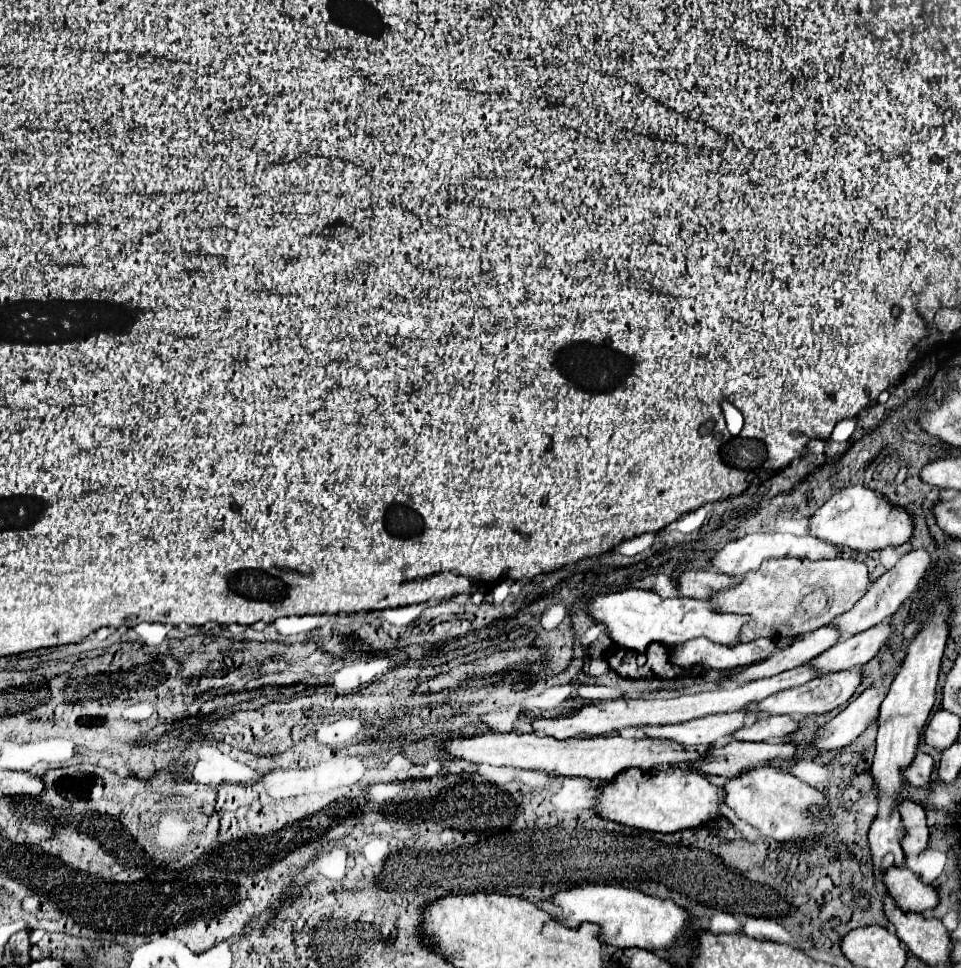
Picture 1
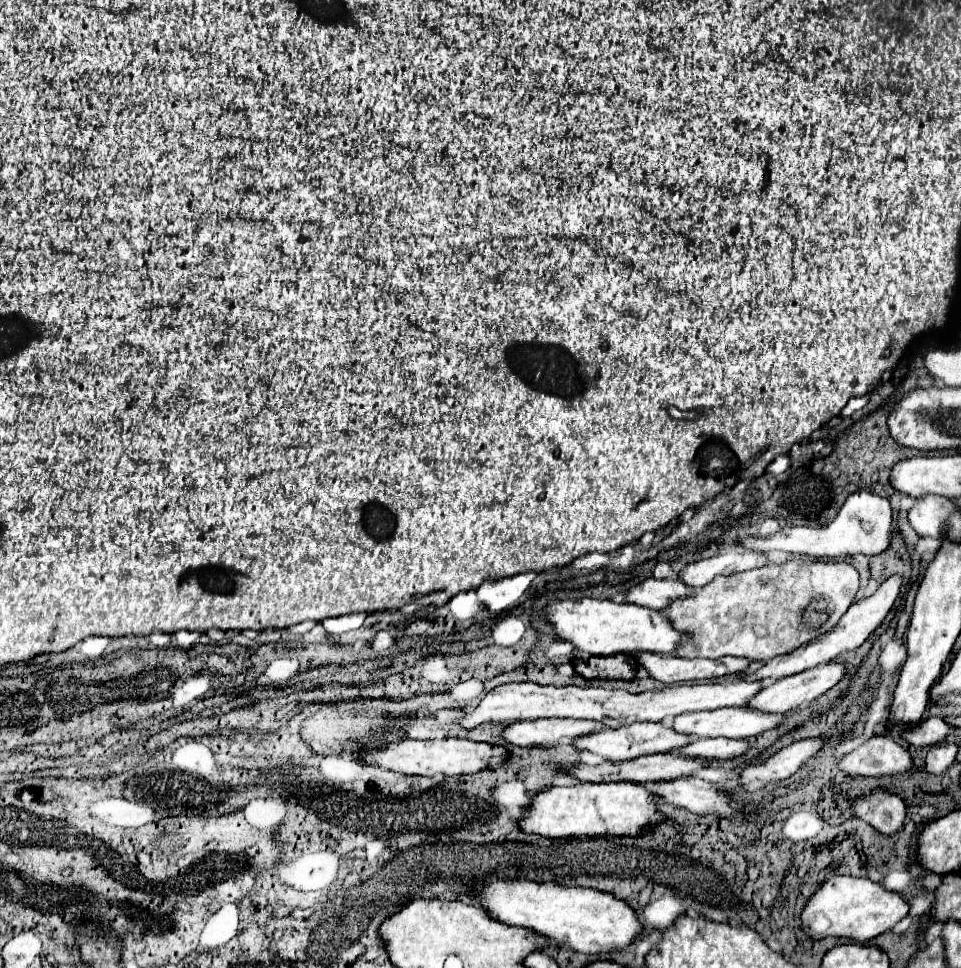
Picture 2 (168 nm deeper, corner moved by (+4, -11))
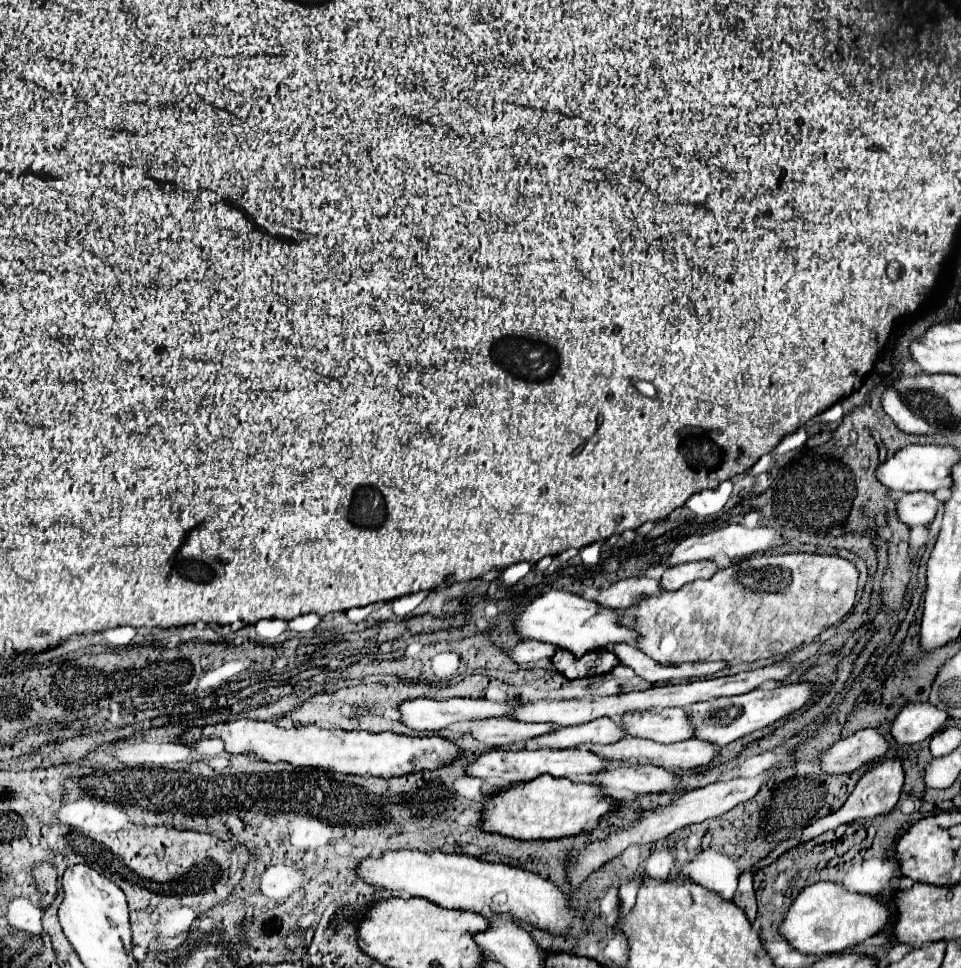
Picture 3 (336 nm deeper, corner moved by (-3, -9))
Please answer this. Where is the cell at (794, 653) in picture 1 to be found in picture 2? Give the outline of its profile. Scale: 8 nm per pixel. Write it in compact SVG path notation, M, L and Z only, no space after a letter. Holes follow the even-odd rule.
M723 680L717 684L689 684L689 686L669 686L665 690L629 694L625 690L605 690L605 688L579 688L579 686L539 686L533 682L503 684L491 690L473 712L463 712L459 718L463 728L475 728L483 722L517 722L517 720L537 720L537 718L577 718L577 720L597 720L607 728L621 728L633 722L661 722L667 716L677 716L683 712L697 710L717 710L725 706L745 706L765 682L745 682L745 680Z

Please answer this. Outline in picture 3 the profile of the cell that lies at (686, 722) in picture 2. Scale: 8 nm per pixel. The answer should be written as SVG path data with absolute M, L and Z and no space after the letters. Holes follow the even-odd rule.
M664 708L662 712L630 712L622 716L630 736L650 738L662 744L694 738L694 724L684 708Z

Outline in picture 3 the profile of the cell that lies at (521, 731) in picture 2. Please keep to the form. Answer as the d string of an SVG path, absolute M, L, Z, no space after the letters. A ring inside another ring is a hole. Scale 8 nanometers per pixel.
M490 718L490 720L480 720L480 722L472 722L470 724L470 734L492 746L504 746L504 744L512 744L512 742L528 742L536 736L544 736L550 734L554 730L560 730L564 726L554 724L554 722L518 722L512 718Z

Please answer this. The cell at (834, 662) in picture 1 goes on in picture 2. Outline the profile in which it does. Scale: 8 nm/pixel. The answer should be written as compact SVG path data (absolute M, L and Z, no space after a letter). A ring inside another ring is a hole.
M829 662L829 664L819 664L811 670L805 670L801 674L789 676L789 678L781 678L769 686L765 686L757 696L753 696L747 706L749 708L757 708L759 712L769 712L769 714L785 714L789 710L799 708L801 704L809 704L815 698L819 698L821 694L825 694L831 686L835 686L841 678L845 676L845 666L839 662Z

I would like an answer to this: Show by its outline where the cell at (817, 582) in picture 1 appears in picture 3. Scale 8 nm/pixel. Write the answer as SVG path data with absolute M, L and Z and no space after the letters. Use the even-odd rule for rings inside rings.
M754 554L752 558L744 558L738 564L732 564L728 568L724 568L720 574L714 574L708 580L696 580L690 582L688 586L682 586L680 590L674 592L662 592L660 596L652 596L642 600L638 606L624 610L624 626L638 626L636 630L640 630L640 642L636 642L640 646L640 650L644 650L650 658L654 658L656 662L664 662L664 664L682 664L682 662L700 662L700 660L726 660L730 664L738 664L738 662L754 662L760 658L772 658L772 656L780 656L780 654L788 654L804 644L814 642L820 632L824 632L826 628L842 622L846 618L846 614L850 614L850 610L854 608L854 600L856 600L856 590L858 590L858 570L852 562L840 558L840 556L822 556L822 554Z

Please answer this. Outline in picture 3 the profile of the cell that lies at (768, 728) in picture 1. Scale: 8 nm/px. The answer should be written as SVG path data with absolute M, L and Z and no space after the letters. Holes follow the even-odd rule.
M624 738L616 744L608 744L608 746L588 746L588 750L596 752L596 754L600 754L600 756L612 760L612 762L624 760L624 762L632 762L632 764L654 764L654 766L662 766L666 770L706 766L720 754L718 744L698 740L698 738L690 738L690 740L674 742L674 744L660 744L660 742L654 742L654 740L644 740L644 738Z

